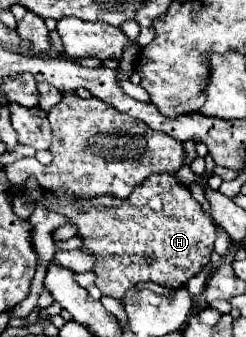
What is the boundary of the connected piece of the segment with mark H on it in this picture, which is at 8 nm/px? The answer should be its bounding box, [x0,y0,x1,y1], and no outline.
[37,173,217,299]

